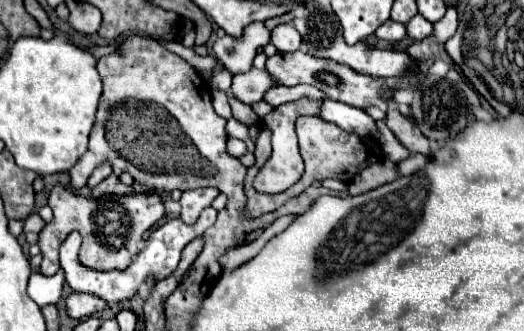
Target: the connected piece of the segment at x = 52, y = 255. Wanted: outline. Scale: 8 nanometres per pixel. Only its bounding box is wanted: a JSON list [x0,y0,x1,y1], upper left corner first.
[38,184,166,276]

